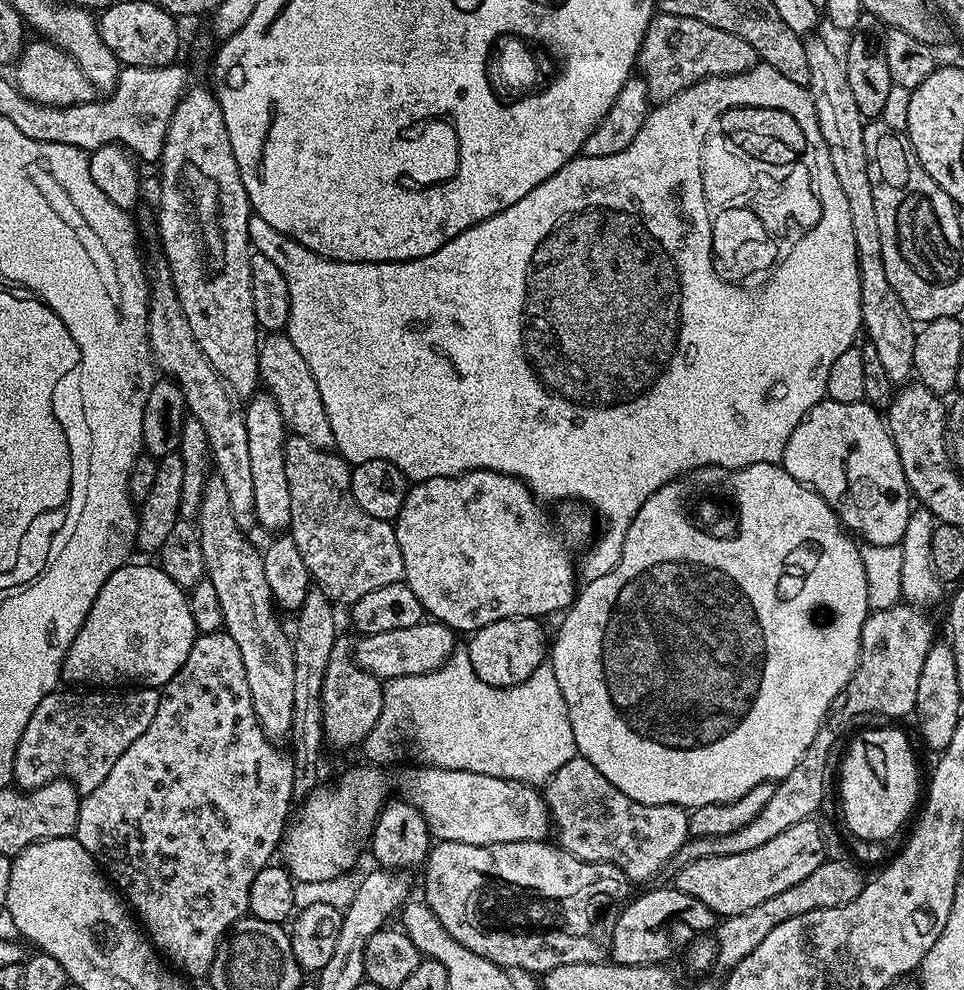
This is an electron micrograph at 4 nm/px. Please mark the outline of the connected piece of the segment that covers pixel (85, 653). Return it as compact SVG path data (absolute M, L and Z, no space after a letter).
M129 562L117 572L112 572L106 586L102 586L64 660L62 676L65 681L73 680L76 686L104 686L107 680L120 680L125 676L132 680L128 682L133 685L160 690L170 682L170 678L174 678L174 674L178 674L182 662L186 662L198 633L185 589L176 585L155 563L136 563Z

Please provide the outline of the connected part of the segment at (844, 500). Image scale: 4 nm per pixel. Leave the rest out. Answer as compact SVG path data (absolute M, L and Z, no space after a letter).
M825 398L815 404L806 418L794 426L794 434L790 434L790 442L786 442L782 467L790 474L790 478L813 488L832 507L845 529L861 541L888 546L899 544L906 534L906 522L914 507L910 489L885 417L881 413L879 416L868 402L851 404Z

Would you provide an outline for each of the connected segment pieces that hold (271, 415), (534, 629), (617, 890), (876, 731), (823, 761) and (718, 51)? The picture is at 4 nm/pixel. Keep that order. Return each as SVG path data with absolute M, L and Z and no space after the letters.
M262 390L262 392L257 391L255 395L247 401L248 408L243 409L244 421L246 422L246 442L250 445L250 470L252 471L252 477L254 481L254 508L256 513L256 521L259 524L259 527L264 528L276 528L272 530L278 530L281 528L281 525L287 525L290 520L290 482L286 482L286 450L288 445L289 431L284 427L284 419L282 418L282 410L278 408L278 402L275 397L272 396L272 393L268 390Z
M515 616L498 622L490 622L490 626L482 626L477 632L471 633L466 651L466 659L474 670L474 674L482 682L492 688L509 688L521 684L539 664L546 660L546 642L540 633L539 619L530 616Z
M446 840L437 843L426 856L426 867L424 872L424 896L423 899L428 905L428 909L440 919L440 924L447 932L452 935L453 941L461 949L478 954L490 962L494 962L498 967L505 970L521 968L524 972L536 972L540 968L540 944L542 938L536 933L536 928L549 924L560 932L562 928L568 928L568 938L584 938L584 928L588 928L588 918L597 919L599 904L608 906L611 898L617 897L624 900L629 895L628 887L630 881L625 872L618 870L618 866L613 864L595 864L589 860L579 860L569 852L559 850L557 847L551 848L548 842L539 840L523 840L522 842L506 842L505 844L489 844L487 848L479 848L473 844L455 844L453 840Z
M868 728L848 744L848 753L840 764L840 804L844 807L844 824L852 836L863 840L888 842L888 839L908 820L922 796L922 776L916 769L912 744L900 728Z
M820 729L814 742L807 748L806 754L799 760L798 766L787 775L786 779L776 784L774 794L771 795L757 818L752 819L742 830L735 831L734 834L691 839L692 848L688 848L686 852L679 852L679 861L685 864L702 857L745 853L746 850L757 849L758 846L762 846L763 843L789 829L790 826L813 817L816 814L815 810L822 804L826 792L826 780L830 774L830 756L838 743L839 739L832 736L832 732L824 732Z
M653 15L652 24L640 47L639 67L648 83L648 93L656 102L669 100L674 94L715 76L734 76L755 68L756 51L742 38L726 34L718 26L698 22L698 18Z

